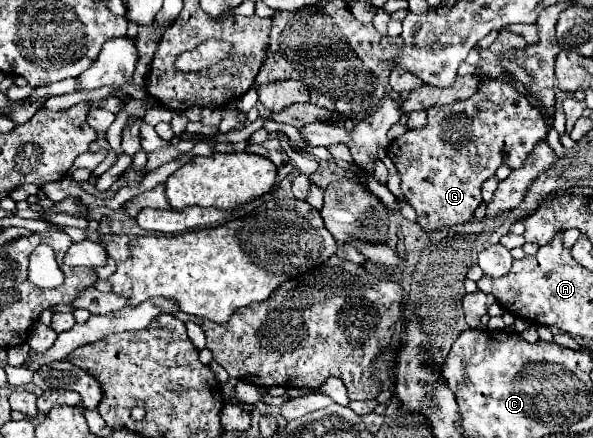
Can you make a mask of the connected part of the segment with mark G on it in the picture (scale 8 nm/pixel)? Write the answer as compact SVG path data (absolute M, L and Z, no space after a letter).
M486 79L482 81L478 93L474 93L472 97L428 109L428 123L420 129L410 129L402 137L394 139L388 145L386 153L398 169L400 189L406 201L418 213L416 221L426 231L434 231L472 219L476 207L482 203L482 193L480 193L482 181L494 175L502 163L508 163L510 169L522 167L526 155L540 139L546 139L546 135L548 127L538 107L530 105L530 101L524 95L520 95L514 87L506 85L504 81Z

